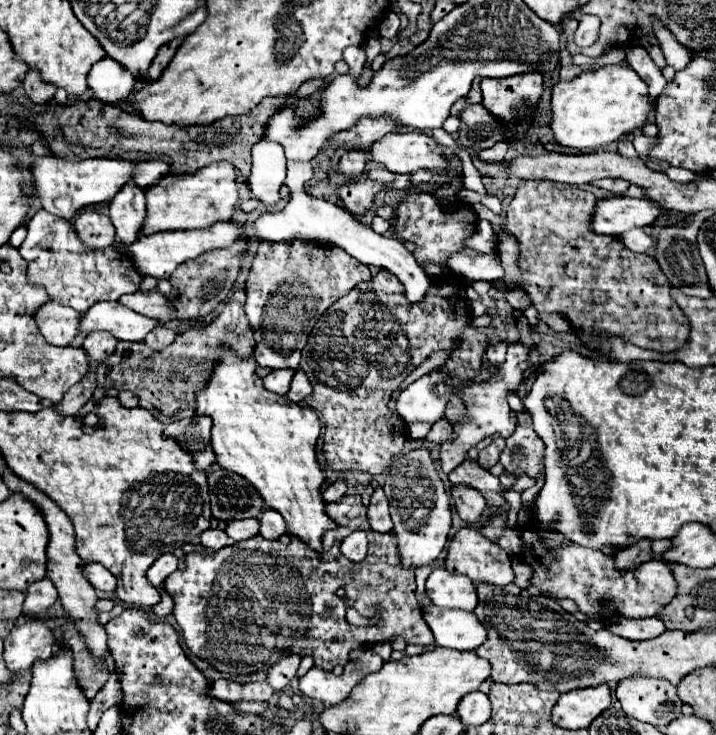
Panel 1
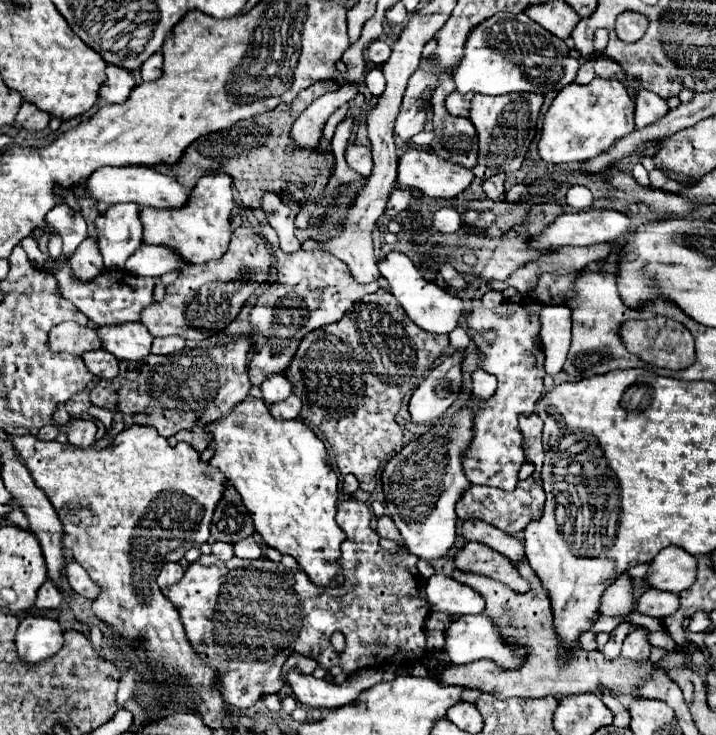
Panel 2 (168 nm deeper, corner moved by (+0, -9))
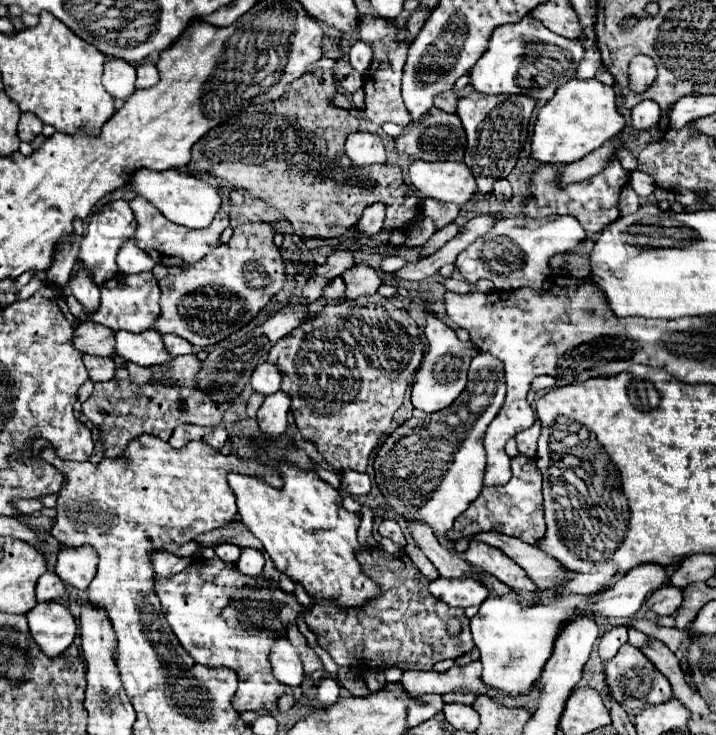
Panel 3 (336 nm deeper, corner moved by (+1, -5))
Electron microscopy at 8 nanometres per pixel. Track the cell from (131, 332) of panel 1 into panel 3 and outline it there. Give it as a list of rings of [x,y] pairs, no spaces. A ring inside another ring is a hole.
[[[119,330],[115,334],[115,352],[139,366],[155,366],[171,360],[163,348],[161,334],[155,330],[145,330],[139,334]]]

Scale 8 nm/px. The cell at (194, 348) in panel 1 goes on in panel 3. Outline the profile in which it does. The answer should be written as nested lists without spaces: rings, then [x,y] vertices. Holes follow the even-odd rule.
[[[197,354],[177,356],[167,364],[157,364],[157,366],[147,366],[147,368],[135,366],[133,362],[129,362],[121,356],[113,356],[113,360],[117,366],[115,378],[107,380],[107,382],[97,382],[91,398],[83,402],[83,414],[93,422],[95,428],[99,428],[99,434],[103,436],[103,444],[105,444],[105,456],[109,456],[109,458],[123,454],[127,442],[145,432],[155,434],[161,440],[169,440],[173,428],[179,424],[185,424],[185,422],[199,424],[199,426],[219,426],[223,420],[223,414],[233,406],[233,400],[215,402],[215,400],[211,400],[213,394],[209,394],[209,390],[197,388],[197,374],[201,372],[201,366],[203,366],[203,360]]]

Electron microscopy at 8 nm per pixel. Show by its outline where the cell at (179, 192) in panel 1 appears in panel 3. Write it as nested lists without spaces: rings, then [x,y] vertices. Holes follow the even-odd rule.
[[[133,198],[129,202],[129,206],[137,218],[137,234],[135,234],[137,246],[141,246],[141,250],[145,250],[157,264],[163,264],[163,266],[195,264],[205,254],[209,254],[211,250],[221,246],[221,232],[229,226],[229,216],[221,210],[217,212],[217,216],[213,218],[213,222],[207,228],[193,230],[193,228],[185,228],[185,226],[169,222],[155,206],[149,206],[149,202],[145,202],[143,198]]]

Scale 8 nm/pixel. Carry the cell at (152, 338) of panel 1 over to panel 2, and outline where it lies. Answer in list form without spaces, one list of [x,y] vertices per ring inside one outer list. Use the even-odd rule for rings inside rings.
[[[166,336],[166,338],[154,338],[154,344],[152,344],[152,352],[154,354],[174,354],[178,350],[186,348],[186,340],[184,338],[178,338],[178,336]]]

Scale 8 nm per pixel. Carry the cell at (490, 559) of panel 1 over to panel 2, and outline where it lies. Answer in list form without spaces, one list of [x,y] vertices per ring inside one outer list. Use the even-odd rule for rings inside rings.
[[[468,542],[456,554],[454,564],[458,570],[482,574],[482,576],[494,578],[498,582],[504,582],[514,592],[528,592],[530,590],[530,584],[518,574],[516,566],[512,566],[512,562],[506,556],[490,550],[486,544]]]

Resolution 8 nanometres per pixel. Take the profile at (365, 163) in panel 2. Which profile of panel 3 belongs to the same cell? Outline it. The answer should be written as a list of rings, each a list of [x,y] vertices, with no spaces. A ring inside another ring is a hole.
[[[353,132],[345,142],[345,153],[353,164],[369,166],[369,164],[385,164],[385,148],[383,140],[369,132]]]

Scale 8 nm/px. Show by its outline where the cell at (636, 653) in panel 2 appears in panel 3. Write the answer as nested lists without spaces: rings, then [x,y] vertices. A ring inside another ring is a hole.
[[[629,642],[619,648],[619,652],[615,654],[613,660],[609,660],[609,664],[605,666],[605,674],[607,674],[607,682],[609,682],[613,698],[627,712],[643,710],[647,702],[649,704],[663,704],[673,694],[673,690],[669,686],[669,680],[653,666],[653,662],[649,662],[649,658],[645,658],[645,654],[639,648],[631,646]]]

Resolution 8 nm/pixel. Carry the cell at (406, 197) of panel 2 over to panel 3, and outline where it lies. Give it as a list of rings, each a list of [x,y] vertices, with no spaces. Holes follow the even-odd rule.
[[[385,204],[367,206],[363,216],[359,218],[357,232],[361,232],[361,234],[377,234],[383,228],[383,222],[385,222],[385,210],[387,210]]]

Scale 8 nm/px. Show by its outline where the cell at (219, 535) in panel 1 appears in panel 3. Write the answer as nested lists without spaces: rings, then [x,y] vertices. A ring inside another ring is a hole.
[[[225,542],[225,544],[219,544],[219,546],[215,548],[215,552],[217,552],[217,556],[219,556],[221,560],[225,560],[225,562],[237,562],[241,548]]]

